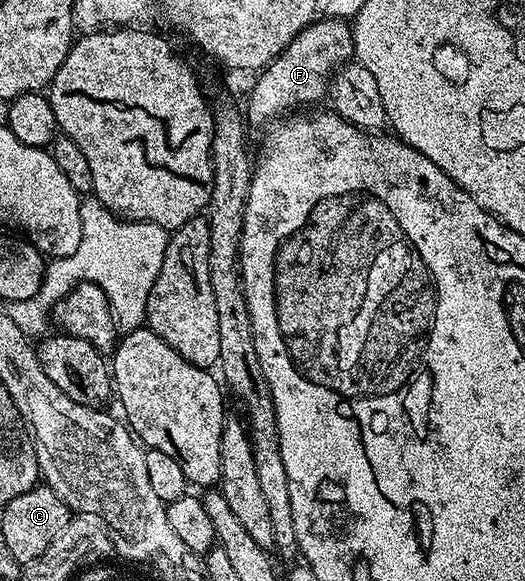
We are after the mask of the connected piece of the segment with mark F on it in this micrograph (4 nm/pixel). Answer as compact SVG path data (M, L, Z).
M326 17L300 31L298 37L259 75L248 99L247 120L267 124L289 111L317 104L330 89L332 75L354 56L353 26L342 17Z

